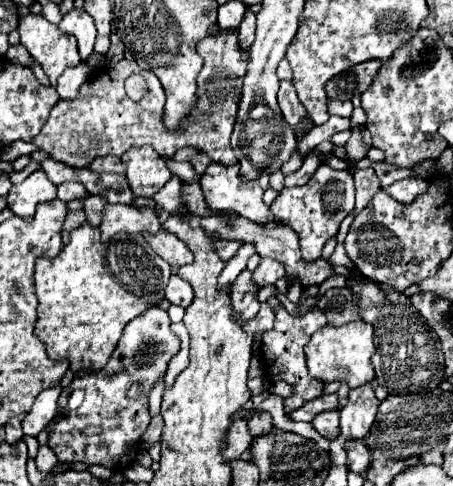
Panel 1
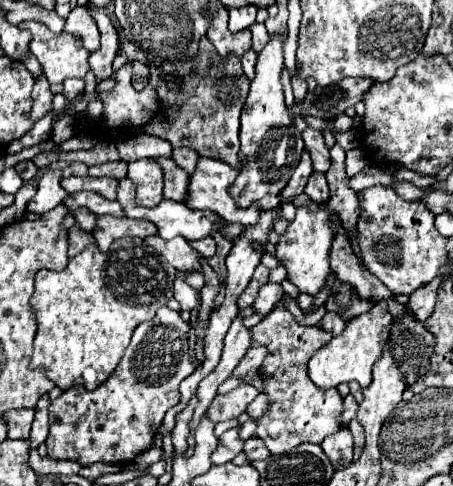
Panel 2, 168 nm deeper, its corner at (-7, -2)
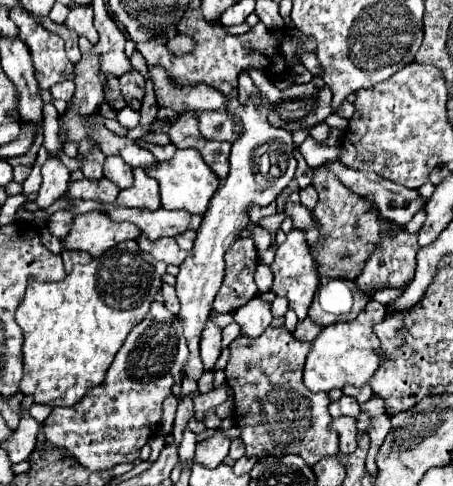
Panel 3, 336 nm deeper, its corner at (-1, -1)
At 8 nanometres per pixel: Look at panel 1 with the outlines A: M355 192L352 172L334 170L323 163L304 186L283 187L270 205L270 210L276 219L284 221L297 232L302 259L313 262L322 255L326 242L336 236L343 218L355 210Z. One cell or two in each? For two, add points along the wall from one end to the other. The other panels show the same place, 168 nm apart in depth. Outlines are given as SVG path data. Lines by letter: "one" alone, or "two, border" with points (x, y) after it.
A: one

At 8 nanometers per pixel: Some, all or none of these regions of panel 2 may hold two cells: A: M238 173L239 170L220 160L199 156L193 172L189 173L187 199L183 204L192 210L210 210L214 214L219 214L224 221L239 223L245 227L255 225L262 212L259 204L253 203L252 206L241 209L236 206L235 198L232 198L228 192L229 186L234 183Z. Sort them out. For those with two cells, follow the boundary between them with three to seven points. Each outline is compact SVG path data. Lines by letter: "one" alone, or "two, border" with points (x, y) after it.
A: one

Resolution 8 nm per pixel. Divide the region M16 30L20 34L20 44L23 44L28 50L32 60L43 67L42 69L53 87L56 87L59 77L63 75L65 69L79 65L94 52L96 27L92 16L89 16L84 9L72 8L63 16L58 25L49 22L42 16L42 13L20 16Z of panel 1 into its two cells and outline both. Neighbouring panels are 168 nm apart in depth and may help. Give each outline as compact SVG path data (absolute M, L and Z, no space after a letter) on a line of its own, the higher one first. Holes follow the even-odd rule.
M72 8L63 16L58 28L75 37L81 61L87 60L93 54L96 42L96 27L92 16L89 16L84 9Z
M42 13L20 16L16 30L20 34L20 44L28 50L32 60L43 67L53 87L65 69L82 62L75 37L61 31Z

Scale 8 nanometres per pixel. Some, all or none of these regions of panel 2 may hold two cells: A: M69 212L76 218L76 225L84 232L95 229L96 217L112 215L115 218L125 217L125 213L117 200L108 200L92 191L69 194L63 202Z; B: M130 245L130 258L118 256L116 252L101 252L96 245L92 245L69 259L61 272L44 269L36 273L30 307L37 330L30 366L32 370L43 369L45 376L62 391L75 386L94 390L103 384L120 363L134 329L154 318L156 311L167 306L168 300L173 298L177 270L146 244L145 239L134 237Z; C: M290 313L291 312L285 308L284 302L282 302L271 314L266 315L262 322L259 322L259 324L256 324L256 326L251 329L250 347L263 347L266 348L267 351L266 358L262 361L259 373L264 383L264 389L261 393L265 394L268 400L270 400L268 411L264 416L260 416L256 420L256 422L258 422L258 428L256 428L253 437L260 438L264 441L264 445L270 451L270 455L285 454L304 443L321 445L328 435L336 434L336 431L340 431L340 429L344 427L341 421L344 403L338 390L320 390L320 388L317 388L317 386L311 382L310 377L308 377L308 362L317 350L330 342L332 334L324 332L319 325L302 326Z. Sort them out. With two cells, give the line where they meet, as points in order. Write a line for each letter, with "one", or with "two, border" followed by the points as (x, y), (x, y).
A: two, border (71, 213), (75, 208), (82, 207), (89, 209), (96, 216)
B: one
C: one

